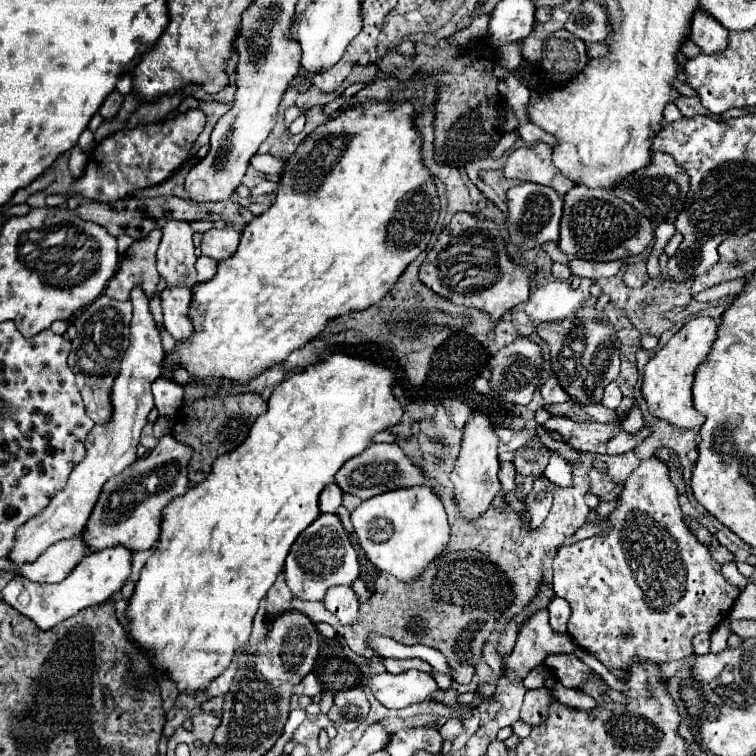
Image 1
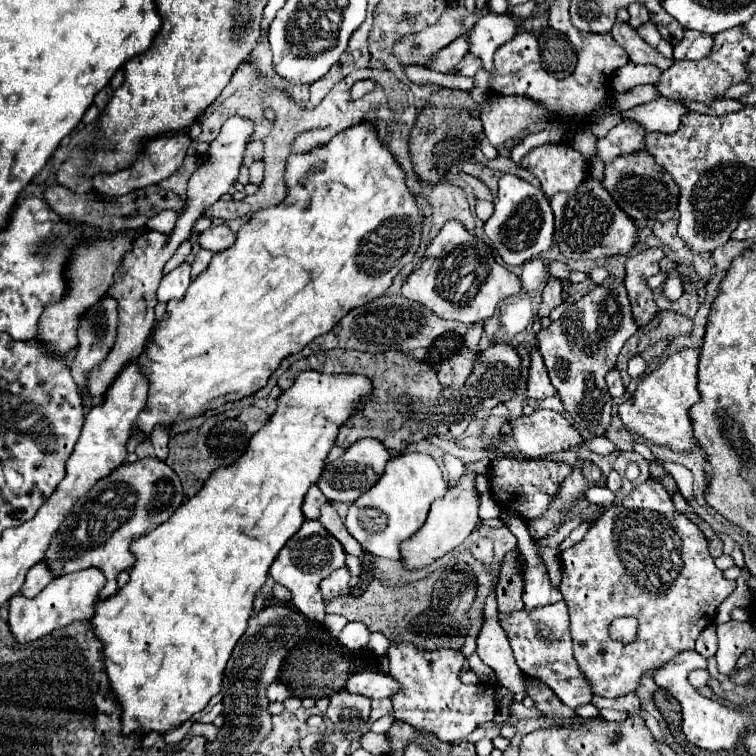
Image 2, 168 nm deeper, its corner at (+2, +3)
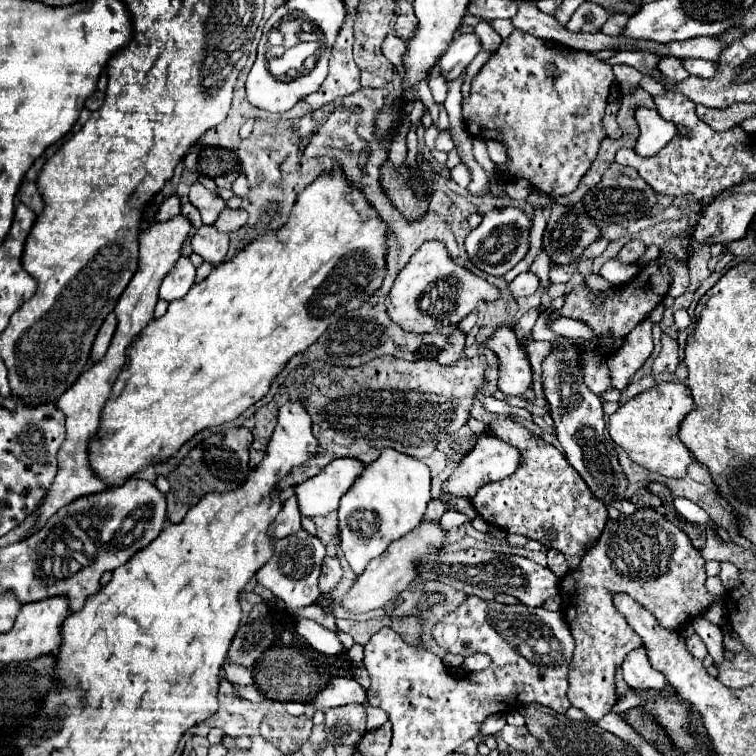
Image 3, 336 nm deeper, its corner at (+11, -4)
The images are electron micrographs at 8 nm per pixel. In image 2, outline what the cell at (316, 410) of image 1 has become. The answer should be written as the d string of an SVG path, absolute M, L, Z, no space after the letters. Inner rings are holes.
M314 370L302 372L296 378L296 382L292 384L292 388L288 388L286 392L280 394L278 404L276 404L276 412L270 416L268 424L260 432L256 432L256 436L252 436L250 448L246 450L242 460L238 460L238 464L232 464L230 468L218 468L218 472L214 472L214 476L210 476L210 480L206 480L206 484L202 486L202 492L198 492L198 496L194 496L194 500L186 500L174 512L174 516L170 516L170 520L166 524L160 524L154 532L150 532L150 534L134 540L134 544L130 544L130 552L134 554L136 562L130 568L128 584L124 588L120 588L114 596L110 596L106 600L98 600L94 606L94 616L90 620L94 636L98 636L98 640L104 644L102 660L104 660L104 668L106 668L112 692L116 694L116 698L122 706L122 734L124 736L130 736L136 732L138 734L142 732L142 736L146 736L150 732L168 734L170 730L184 724L194 714L202 712L206 708L206 704L210 702L210 698L220 692L226 662L228 662L236 642L240 640L240 636L244 634L244 630L248 626L248 618L252 614L252 600L254 600L256 592L264 586L264 582L268 578L270 564L274 562L274 558L278 556L282 546L288 542L288 538L292 538L294 532L298 532L298 528L304 522L302 520L302 496L306 496L308 488L314 482L318 482L318 476L324 470L326 454L332 450L334 440L338 436L338 428L348 420L348 416L354 414L354 402L362 400L364 396L370 396L370 392L372 392L372 384L366 376L358 376L358 374L326 376L326 374L320 374Z

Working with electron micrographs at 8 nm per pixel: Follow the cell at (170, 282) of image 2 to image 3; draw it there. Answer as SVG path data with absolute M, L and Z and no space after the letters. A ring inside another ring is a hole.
M181 257L175 267L163 277L161 287L159 287L159 299L165 301L175 301L181 299L189 293L191 285L195 283L195 267L187 257Z

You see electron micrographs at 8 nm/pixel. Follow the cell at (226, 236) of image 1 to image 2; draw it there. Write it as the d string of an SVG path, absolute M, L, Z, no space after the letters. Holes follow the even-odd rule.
M220 224L220 226L210 226L208 230L200 232L198 242L206 250L222 252L222 250L230 248L236 242L236 236L234 236L234 232L226 224Z

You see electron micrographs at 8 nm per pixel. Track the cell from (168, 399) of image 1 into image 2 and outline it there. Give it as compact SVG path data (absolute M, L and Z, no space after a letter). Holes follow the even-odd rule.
M158 428L152 432L152 444L154 444L154 450L156 450L156 458L158 460L166 460L168 456L168 428Z

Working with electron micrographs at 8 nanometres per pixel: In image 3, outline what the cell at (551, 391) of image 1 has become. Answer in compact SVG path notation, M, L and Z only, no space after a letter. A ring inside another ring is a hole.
M503 325L487 341L487 347L499 355L499 389L507 397L523 397L533 387L533 371L527 351L521 347L513 329Z

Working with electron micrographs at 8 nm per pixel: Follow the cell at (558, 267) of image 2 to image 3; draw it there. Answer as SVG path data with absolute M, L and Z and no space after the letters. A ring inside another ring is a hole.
M527 271L527 273L521 273L517 275L511 283L509 283L509 289L515 297L527 297L527 295L533 295L539 287L539 277L533 273L533 271Z

